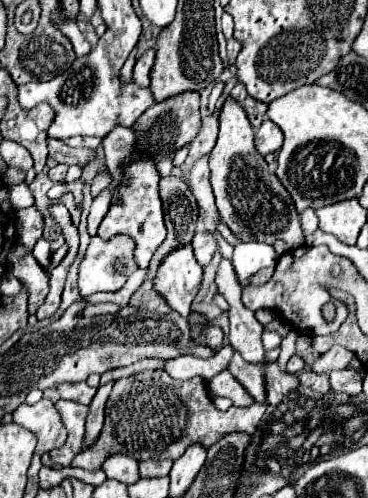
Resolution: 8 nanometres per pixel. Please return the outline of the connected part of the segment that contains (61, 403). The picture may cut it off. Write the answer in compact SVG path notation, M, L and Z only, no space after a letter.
M58 400L56 408L62 414L62 422L68 430L68 440L62 448L54 448L50 452L50 458L60 466L68 466L72 462L72 458L82 450L84 422L86 422L88 408L78 402L68 402L68 400Z

